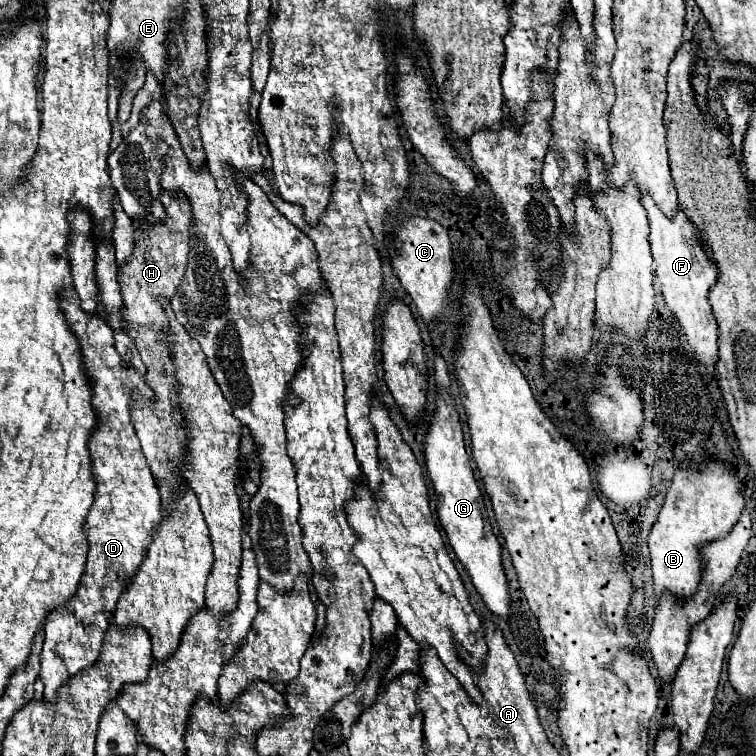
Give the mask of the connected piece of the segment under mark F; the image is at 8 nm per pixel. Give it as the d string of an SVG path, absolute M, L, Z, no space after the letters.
M642 196L642 206L646 208L650 220L650 246L654 256L654 272L660 278L666 306L676 316L680 334L686 338L692 354L700 358L700 368L714 378L718 362L718 346L716 346L718 324L712 316L708 290L716 282L716 266L702 248L702 242L698 240L692 222L688 222L688 218L682 212L678 212L672 220L666 220L650 196Z

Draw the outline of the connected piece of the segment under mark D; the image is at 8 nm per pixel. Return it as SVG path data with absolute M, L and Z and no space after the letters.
M76 292L64 300L64 314L68 316L68 324L72 324L76 336L80 336L80 346L84 348L84 358L88 360L88 376L92 376L94 384L92 404L100 416L100 424L88 446L92 454L92 472L96 476L96 500L86 520L92 548L88 552L84 584L80 586L80 596L76 596L72 604L60 608L60 612L56 612L58 616L52 616L52 620L44 624L46 638L40 652L40 680L44 682L44 700L48 702L58 700L58 688L64 682L80 670L96 664L110 620L116 612L116 604L126 592L128 582L132 582L132 576L136 576L146 558L148 546L162 524L158 488L152 480L150 466L142 454L130 418L132 394L138 392L152 400L152 388L146 384L144 376L124 368L118 352L114 350L112 328L100 316L86 314L80 308Z

